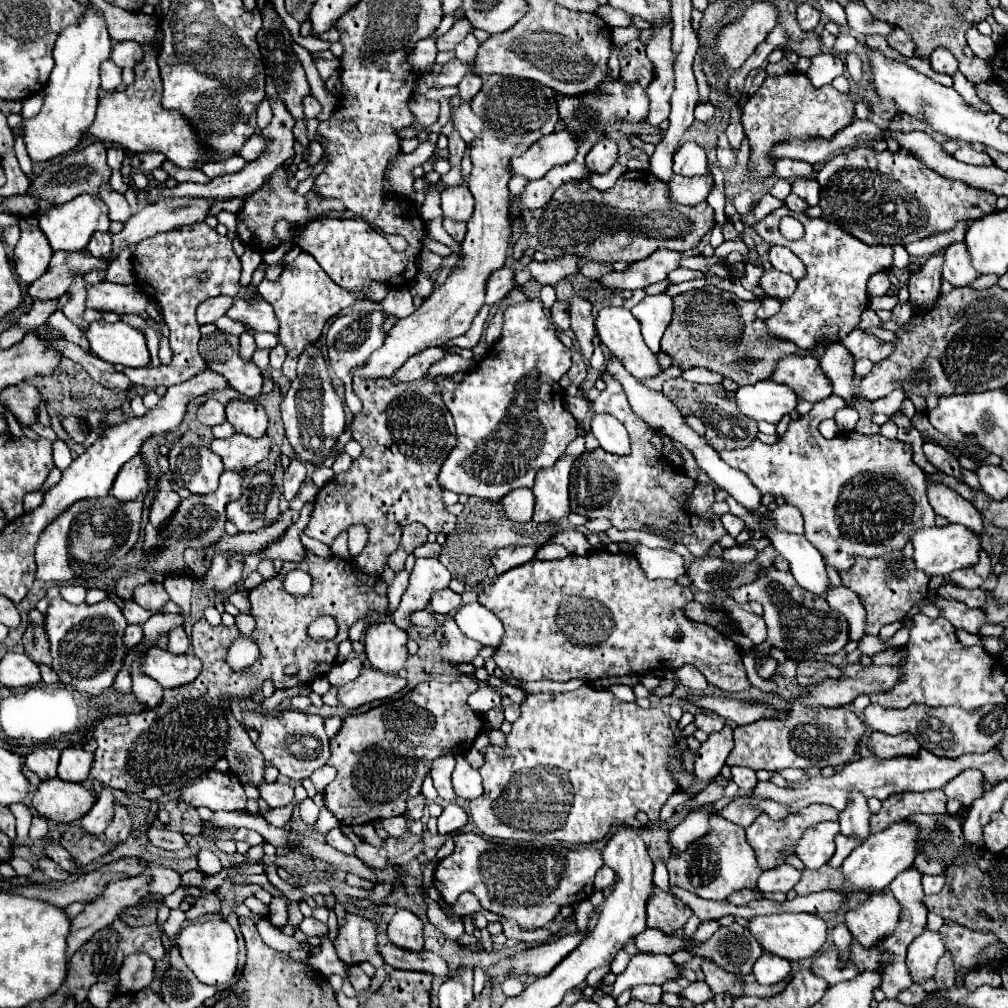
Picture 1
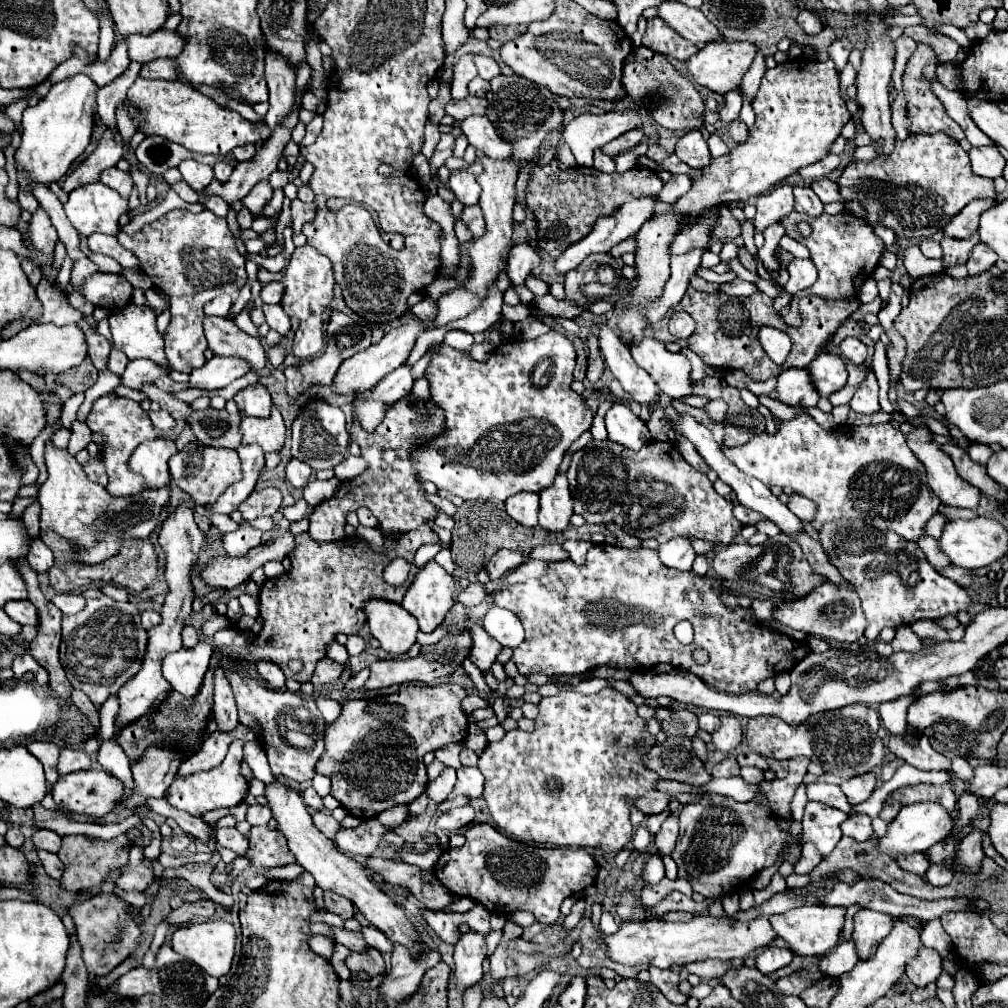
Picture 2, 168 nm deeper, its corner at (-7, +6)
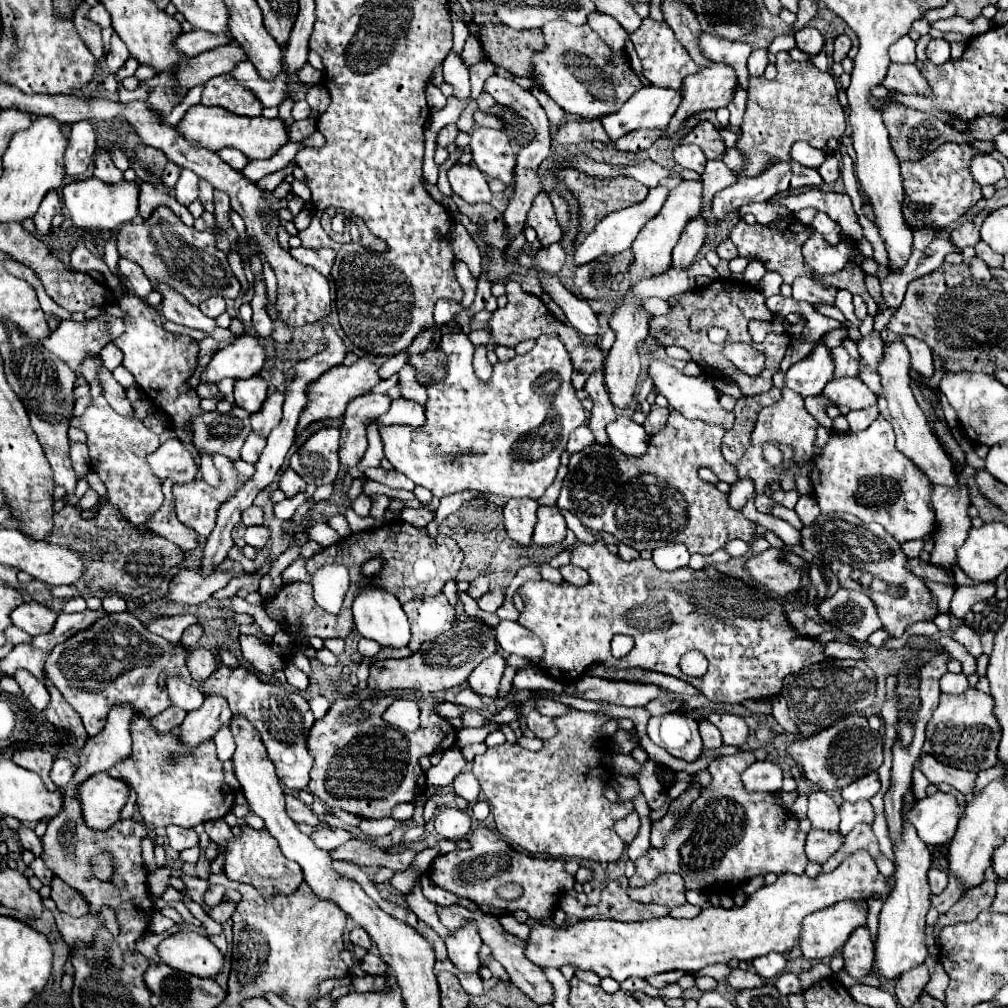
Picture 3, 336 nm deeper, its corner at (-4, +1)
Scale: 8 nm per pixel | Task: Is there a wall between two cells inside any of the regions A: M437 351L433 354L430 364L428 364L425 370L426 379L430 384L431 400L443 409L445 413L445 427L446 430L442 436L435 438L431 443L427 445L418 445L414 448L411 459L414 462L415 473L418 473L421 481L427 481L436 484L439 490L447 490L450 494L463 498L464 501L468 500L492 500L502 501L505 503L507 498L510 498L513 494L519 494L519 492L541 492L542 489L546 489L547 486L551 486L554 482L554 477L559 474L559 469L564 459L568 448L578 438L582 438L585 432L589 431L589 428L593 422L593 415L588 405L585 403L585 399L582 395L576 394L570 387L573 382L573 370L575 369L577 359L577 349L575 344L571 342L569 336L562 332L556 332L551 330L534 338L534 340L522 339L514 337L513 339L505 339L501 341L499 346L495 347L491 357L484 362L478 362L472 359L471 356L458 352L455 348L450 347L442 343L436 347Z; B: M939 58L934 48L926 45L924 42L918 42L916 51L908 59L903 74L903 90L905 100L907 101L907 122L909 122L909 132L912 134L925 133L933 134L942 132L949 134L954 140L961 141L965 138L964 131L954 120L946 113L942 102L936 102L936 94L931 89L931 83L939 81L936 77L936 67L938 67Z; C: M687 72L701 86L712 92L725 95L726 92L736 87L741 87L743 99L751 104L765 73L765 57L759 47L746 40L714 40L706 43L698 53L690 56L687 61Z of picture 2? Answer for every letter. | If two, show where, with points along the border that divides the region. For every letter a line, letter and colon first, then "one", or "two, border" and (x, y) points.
A: one
B: one
C: two, border (759, 51), (754, 55), (749, 68), (743, 74), (740, 86)

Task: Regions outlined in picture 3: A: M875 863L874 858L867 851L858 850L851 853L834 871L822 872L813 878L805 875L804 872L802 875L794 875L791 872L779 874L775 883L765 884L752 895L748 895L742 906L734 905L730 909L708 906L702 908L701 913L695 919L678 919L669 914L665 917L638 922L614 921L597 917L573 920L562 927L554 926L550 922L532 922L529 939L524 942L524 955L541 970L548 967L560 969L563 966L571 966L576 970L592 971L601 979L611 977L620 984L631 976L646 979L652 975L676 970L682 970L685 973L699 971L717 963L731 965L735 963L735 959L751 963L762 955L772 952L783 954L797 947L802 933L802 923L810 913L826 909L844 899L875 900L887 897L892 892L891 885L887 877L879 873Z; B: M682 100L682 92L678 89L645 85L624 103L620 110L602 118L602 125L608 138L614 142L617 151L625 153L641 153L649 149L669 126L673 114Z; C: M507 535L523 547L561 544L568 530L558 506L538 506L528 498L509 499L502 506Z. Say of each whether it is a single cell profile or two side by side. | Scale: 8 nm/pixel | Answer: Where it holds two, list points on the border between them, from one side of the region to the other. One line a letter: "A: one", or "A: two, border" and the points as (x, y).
A: one
B: two, border (662, 130), (634, 129), (613, 141)
C: two, border (538, 506), (536, 510), (537, 519), (531, 535), (532, 543)

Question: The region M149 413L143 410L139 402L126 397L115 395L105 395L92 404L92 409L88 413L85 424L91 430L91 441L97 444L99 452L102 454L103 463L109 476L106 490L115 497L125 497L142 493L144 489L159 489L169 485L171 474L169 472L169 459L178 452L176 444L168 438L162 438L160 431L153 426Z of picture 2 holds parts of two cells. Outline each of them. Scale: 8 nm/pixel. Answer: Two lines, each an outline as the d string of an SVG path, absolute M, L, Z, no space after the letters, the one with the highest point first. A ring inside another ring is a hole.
M105 395L92 404L92 409L88 413L85 424L91 430L91 441L97 444L99 452L102 454L103 463L109 476L106 490L115 497L125 497L142 493L147 489L144 478L140 474L135 474L128 467L128 459L138 445L160 437L160 431L153 426L149 413L143 410L139 402L126 397L115 395Z
M161 436L144 442L132 452L128 459L128 467L135 474L144 478L147 489L159 489L169 485L169 459L178 452L176 444Z

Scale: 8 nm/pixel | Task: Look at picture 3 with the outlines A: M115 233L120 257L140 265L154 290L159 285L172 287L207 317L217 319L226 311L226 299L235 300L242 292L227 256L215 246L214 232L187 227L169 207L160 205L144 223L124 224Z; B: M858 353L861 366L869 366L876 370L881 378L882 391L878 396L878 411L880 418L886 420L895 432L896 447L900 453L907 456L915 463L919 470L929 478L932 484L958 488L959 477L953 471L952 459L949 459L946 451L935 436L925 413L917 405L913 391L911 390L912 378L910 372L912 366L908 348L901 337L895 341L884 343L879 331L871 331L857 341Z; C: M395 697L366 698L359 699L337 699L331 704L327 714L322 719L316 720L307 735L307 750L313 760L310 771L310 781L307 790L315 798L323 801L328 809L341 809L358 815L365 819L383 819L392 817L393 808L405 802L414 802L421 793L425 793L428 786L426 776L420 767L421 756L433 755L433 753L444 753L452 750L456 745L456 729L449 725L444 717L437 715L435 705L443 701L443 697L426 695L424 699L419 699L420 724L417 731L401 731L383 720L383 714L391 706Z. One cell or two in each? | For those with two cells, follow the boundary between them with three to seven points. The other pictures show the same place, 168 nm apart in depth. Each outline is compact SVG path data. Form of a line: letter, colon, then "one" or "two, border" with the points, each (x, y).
A: two, border (225, 299), (219, 294), (215, 294), (204, 299), (198, 306)
B: two, border (884, 343), (881, 356), (876, 364), (876, 370)
C: one

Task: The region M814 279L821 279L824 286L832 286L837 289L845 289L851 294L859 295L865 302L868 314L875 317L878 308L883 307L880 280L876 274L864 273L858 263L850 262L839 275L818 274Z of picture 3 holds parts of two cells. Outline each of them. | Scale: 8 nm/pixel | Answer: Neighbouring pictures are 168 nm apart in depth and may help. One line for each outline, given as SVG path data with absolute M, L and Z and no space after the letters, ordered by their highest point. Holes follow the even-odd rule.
M850 262L839 275L828 274L822 276L818 274L814 279L821 279L824 286L832 286L837 289L845 289L851 294L859 295L865 302L868 314L875 317L878 313L878 304L873 300L865 287L864 271L858 263Z
M864 273L865 287L879 307L883 307L880 280L876 274Z

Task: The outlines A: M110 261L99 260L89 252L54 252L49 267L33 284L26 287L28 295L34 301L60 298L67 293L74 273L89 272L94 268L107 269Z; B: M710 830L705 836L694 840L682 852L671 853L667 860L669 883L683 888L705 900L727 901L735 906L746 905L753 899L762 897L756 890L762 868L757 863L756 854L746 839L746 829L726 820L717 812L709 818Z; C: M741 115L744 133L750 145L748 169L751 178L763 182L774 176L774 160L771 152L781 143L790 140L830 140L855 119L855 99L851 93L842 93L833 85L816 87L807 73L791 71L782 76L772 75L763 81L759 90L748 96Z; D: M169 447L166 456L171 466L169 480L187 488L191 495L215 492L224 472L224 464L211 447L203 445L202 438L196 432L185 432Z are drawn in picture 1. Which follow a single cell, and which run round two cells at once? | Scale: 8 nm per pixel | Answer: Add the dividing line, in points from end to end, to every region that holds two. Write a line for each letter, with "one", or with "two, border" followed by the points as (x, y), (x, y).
A: one
B: two, border (755, 890), (746, 888), (736, 891), (731, 893), (726, 900)
C: one
D: one

